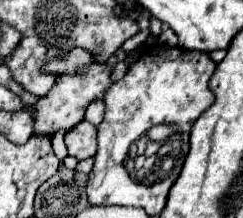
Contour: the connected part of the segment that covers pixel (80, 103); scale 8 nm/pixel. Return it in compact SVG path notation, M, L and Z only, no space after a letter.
M94 62L88 72L78 72L78 74L60 74L54 88L40 98L34 106L36 106L36 124L34 124L34 134L54 134L58 128L70 130L72 126L76 126L82 118L84 118L84 110L86 106L96 100L102 98L106 88L112 84L110 82L110 66L106 64L98 64Z

